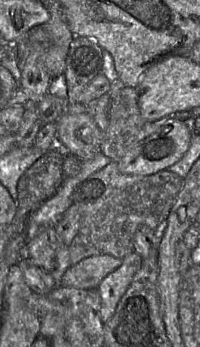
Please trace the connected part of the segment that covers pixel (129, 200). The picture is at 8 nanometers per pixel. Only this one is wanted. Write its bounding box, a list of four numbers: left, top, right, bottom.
[69,160,183,265]

